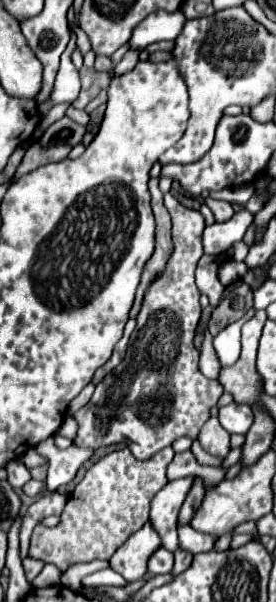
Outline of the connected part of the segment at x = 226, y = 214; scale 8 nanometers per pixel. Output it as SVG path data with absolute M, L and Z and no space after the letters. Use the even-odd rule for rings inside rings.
M207 197L205 203L207 203L207 207L213 211L213 215L215 215L217 221L227 221L227 219L231 219L231 215L235 213L233 207L231 207L227 201L217 201L217 199Z

